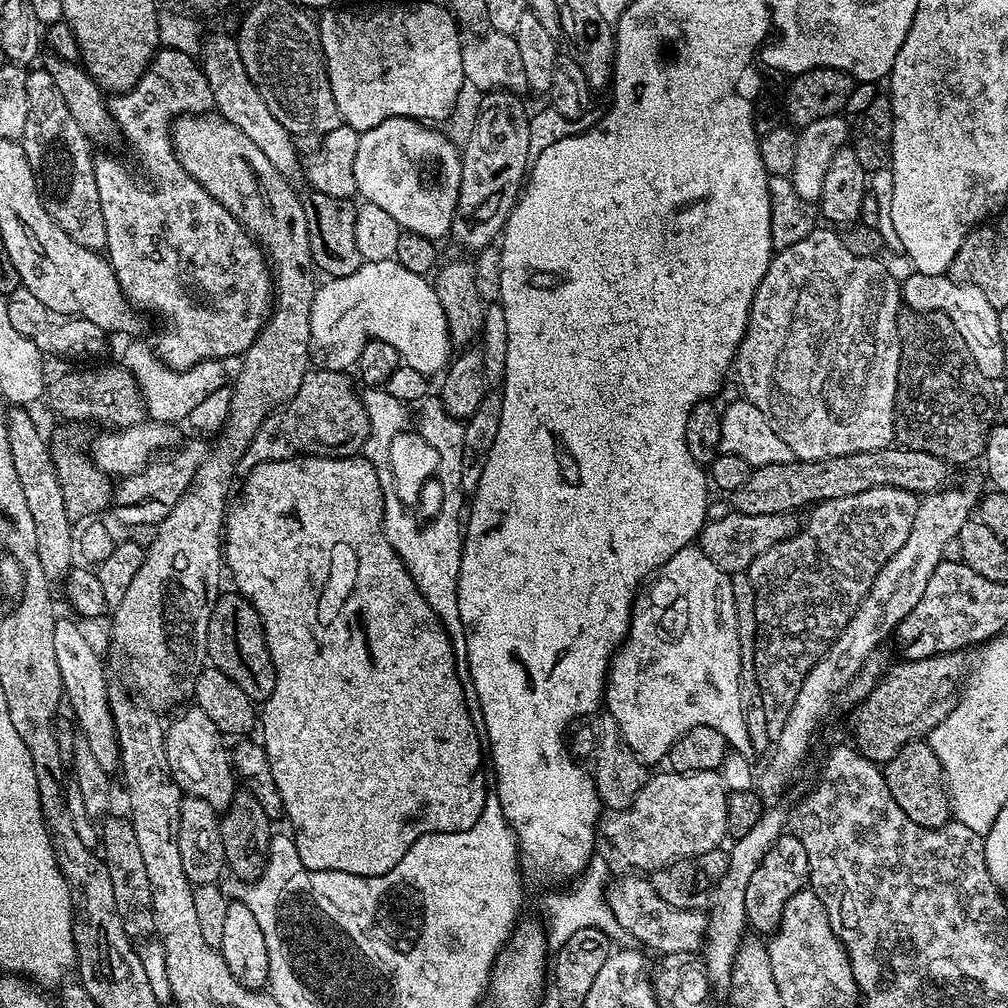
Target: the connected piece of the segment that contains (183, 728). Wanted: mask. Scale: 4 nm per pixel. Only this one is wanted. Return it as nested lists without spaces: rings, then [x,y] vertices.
[[[195,706],[178,713],[176,721],[167,725],[164,734],[164,749],[176,785],[188,796],[197,796],[202,802],[210,802],[210,806],[217,810],[226,810],[232,805],[232,799],[238,791],[238,777],[232,770],[224,743],[225,737],[217,732],[214,722],[210,722],[210,718],[206,718],[206,714],[202,714],[202,710]]]

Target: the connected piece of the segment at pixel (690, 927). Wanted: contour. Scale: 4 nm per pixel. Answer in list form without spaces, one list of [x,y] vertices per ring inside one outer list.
[[[630,874],[625,880],[620,880],[612,889],[606,892],[606,908],[612,911],[612,916],[633,936],[645,944],[645,949],[653,948],[656,954],[669,952],[699,953],[708,930],[708,918],[703,911],[690,908],[675,908],[670,902],[662,902],[654,890],[651,879],[640,874]]]

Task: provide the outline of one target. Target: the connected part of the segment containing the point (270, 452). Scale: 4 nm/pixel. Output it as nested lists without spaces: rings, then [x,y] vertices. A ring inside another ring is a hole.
[[[309,370],[302,378],[298,394],[279,413],[280,420],[261,426],[244,452],[245,465],[290,460],[297,454],[356,454],[363,449],[368,438],[368,418],[361,393],[352,389],[344,372],[319,371]]]

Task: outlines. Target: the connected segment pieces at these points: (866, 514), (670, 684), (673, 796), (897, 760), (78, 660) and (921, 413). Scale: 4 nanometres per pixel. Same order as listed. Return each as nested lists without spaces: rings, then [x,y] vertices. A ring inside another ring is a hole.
[[[871,488],[862,494],[854,494],[846,501],[848,512],[837,520],[824,520],[821,532],[813,536],[793,535],[770,550],[758,554],[746,573],[754,586],[756,607],[756,641],[754,642],[754,670],[758,674],[758,686],[762,694],[762,710],[766,710],[766,726],[769,737],[774,738],[786,726],[794,700],[806,674],[828,653],[828,647],[846,630],[850,618],[858,610],[862,598],[868,596],[875,576],[888,559],[893,558],[905,545],[914,525],[918,496],[915,492],[897,488]]]
[[[689,546],[678,550],[670,562],[661,566],[651,584],[648,596],[646,592],[648,605],[628,628],[628,639],[612,657],[606,681],[606,709],[619,722],[623,743],[637,757],[663,761],[672,743],[686,734],[686,730],[694,726],[714,726],[714,730],[728,739],[731,751],[751,757],[750,730],[746,728],[740,693],[740,635],[732,576],[722,571],[699,546]]]
[[[665,770],[654,777],[652,777],[640,790],[637,796],[633,797],[631,805],[621,811],[611,811],[607,813],[598,826],[601,837],[604,837],[612,844],[613,848],[620,852],[623,860],[630,866],[631,869],[640,872],[653,872],[658,869],[665,868],[665,866],[673,864],[676,861],[680,861],[682,858],[694,857],[698,854],[709,853],[710,850],[723,847],[725,843],[723,840],[725,836],[729,835],[728,826],[728,800],[730,792],[726,787],[723,780],[720,778],[718,770],[714,771],[696,771],[696,772],[673,772],[671,770]]]
[[[921,738],[902,746],[894,758],[883,765],[884,781],[890,786],[890,794],[898,806],[914,822],[923,828],[941,828],[950,820],[948,785],[944,783],[944,771],[934,754],[931,743]]]
[[[57,619],[54,630],[54,654],[60,671],[60,685],[66,702],[72,706],[71,713],[81,735],[90,742],[90,750],[94,750],[102,770],[115,773],[120,767],[120,742],[116,736],[116,723],[112,717],[108,701],[109,677],[104,677],[104,664],[98,653],[92,649],[84,632],[75,624],[75,619]]]
[[[907,306],[901,307],[898,318],[898,338],[900,339],[900,373],[898,374],[898,386],[896,387],[896,431],[894,433],[894,440],[899,447],[909,448],[910,450],[922,450],[926,454],[936,455],[937,458],[947,461],[949,465],[955,466],[955,464],[968,464],[971,460],[979,461],[984,454],[984,446],[988,443],[988,434],[992,431],[994,425],[998,420],[998,392],[995,392],[993,381],[990,381],[986,378],[986,374],[982,374],[982,370],[978,370],[978,366],[974,366],[974,358],[970,354],[970,350],[966,346],[966,342],[962,338],[962,334],[958,334],[958,330],[954,326],[954,322],[950,322],[950,318],[946,318],[946,314],[941,312],[919,312],[913,308]]]

